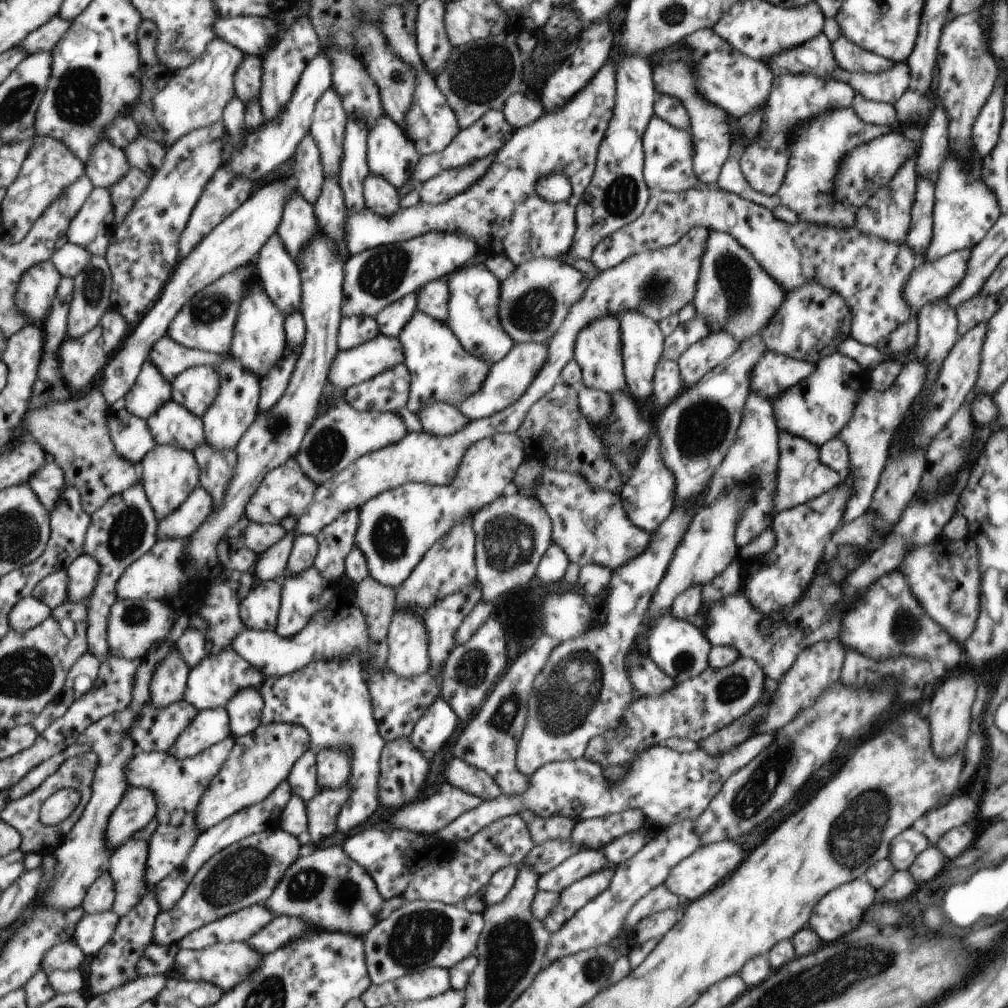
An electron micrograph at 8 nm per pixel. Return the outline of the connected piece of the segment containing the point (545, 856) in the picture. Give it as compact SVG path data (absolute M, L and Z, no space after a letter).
M571 838L568 841L548 841L541 845L534 845L523 860L523 864L526 867L532 866L535 873L542 876L580 850L582 848L574 845Z

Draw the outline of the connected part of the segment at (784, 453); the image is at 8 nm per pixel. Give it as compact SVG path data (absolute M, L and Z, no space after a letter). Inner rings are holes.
M779 430L779 467L777 472L777 490L775 491L775 514L780 511L804 504L816 496L824 494L830 488L837 487L840 476L828 468L819 457L819 447L805 438Z

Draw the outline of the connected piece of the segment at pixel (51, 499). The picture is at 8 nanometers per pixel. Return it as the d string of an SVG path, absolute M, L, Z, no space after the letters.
M52 455L46 459L45 467L30 479L28 486L38 495L40 502L49 512L58 504L62 491L66 488L64 472Z

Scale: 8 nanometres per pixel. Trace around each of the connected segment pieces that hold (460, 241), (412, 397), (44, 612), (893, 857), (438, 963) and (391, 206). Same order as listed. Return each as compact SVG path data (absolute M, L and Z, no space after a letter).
M429 232L392 246L379 246L352 255L344 265L341 315L375 317L383 308L420 289L429 281L450 275L478 251L477 244L467 236Z
M418 310L404 325L398 338L402 343L403 363L411 376L406 407L415 414L434 403L448 403L458 407L481 388L493 365L482 357L471 355L445 322Z
M33 594L22 598L9 615L9 628L16 632L24 632L38 626L48 618L51 608L37 599Z
M910 827L892 839L888 858L897 871L908 871L916 857L929 847L929 840Z
M408 902L388 918L378 921L362 938L370 980L375 985L381 985L430 967L451 969L465 958L476 955L484 925L483 913L468 912L460 904Z
M368 175L363 184L363 195L367 208L379 217L388 218L402 208L397 188L382 177Z

